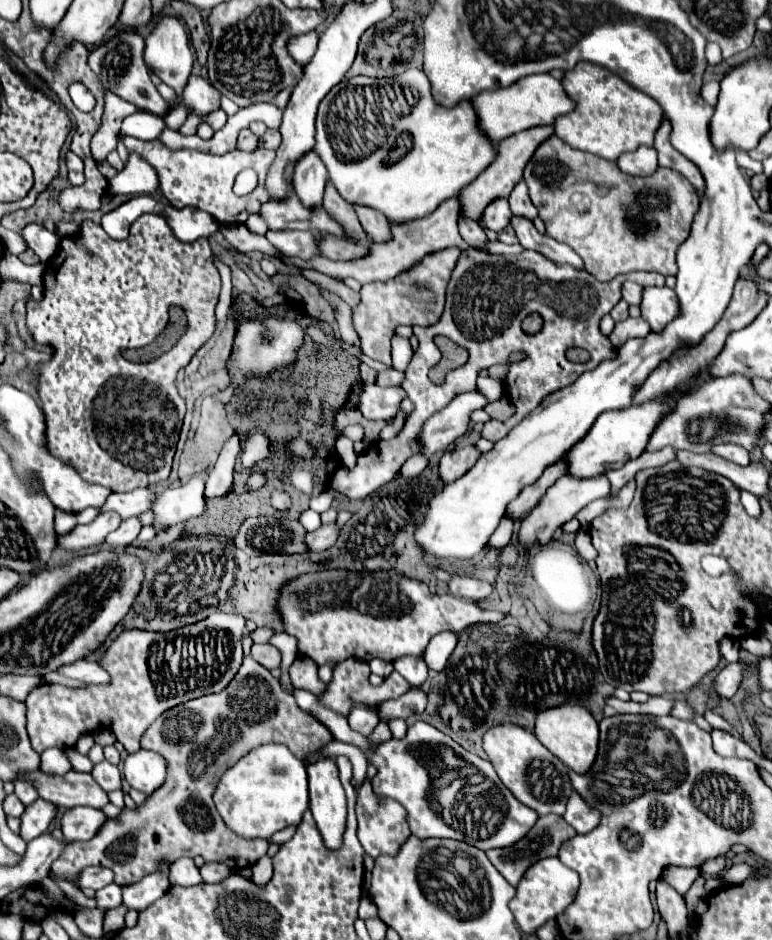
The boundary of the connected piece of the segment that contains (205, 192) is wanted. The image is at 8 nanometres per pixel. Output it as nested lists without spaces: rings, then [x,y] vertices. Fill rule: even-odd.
[[[125,136],[123,144],[129,150],[139,152],[157,170],[159,180],[161,180],[163,196],[175,208],[191,206],[191,208],[199,208],[199,210],[211,214],[219,224],[243,224],[249,214],[257,212],[261,208],[261,204],[271,200],[271,194],[265,188],[265,178],[267,178],[269,166],[275,160],[275,152],[273,150],[257,148],[251,154],[239,152],[239,150],[231,150],[231,152],[227,152],[223,156],[213,156],[213,154],[205,154],[205,152],[199,152],[199,150],[187,150],[187,148],[185,150],[169,150],[159,138],[145,142],[145,140],[137,140],[137,138]],[[245,168],[253,168],[257,172],[259,186],[249,196],[235,196],[231,192],[235,176]]]

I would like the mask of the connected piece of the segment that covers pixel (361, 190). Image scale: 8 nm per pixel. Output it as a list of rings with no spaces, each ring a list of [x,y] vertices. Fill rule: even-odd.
[[[407,70],[397,78],[355,76],[337,84],[319,104],[317,112],[317,154],[329,170],[329,180],[351,204],[381,210],[387,220],[407,222],[431,214],[443,200],[457,196],[497,156],[497,144],[479,128],[471,100],[445,108],[433,100],[425,72]]]

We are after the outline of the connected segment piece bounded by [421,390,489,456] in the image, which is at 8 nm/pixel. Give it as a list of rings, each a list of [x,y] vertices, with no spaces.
[[[471,390],[455,396],[451,404],[447,404],[443,410],[439,410],[423,424],[421,454],[433,456],[435,452],[445,450],[451,442],[461,438],[469,428],[469,416],[475,410],[483,410],[487,404],[489,400],[479,390]]]

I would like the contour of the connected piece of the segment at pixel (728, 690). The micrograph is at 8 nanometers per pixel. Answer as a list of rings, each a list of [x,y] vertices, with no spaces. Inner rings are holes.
[[[741,662],[739,664],[727,664],[713,678],[713,684],[711,684],[713,692],[717,696],[721,696],[721,698],[733,698],[737,688],[739,688],[739,684],[741,684],[741,680],[743,680],[743,672],[745,672],[745,668],[743,668]]]

